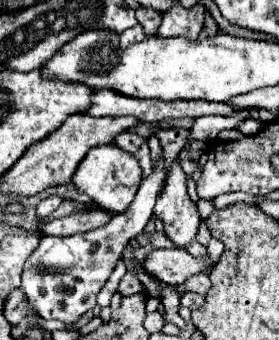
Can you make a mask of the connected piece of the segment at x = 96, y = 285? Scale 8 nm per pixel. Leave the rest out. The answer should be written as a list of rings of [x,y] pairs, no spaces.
[[[160,157],[154,173],[140,183],[136,199],[128,211],[114,215],[104,227],[98,227],[88,233],[74,233],[70,237],[42,237],[40,245],[28,257],[20,291],[24,293],[30,309],[42,319],[58,319],[62,323],[76,323],[82,315],[90,313],[96,307],[96,295],[112,275],[116,263],[122,257],[124,247],[138,233],[144,231],[146,223],[152,217],[156,197],[160,195],[164,183],[164,159]]]

